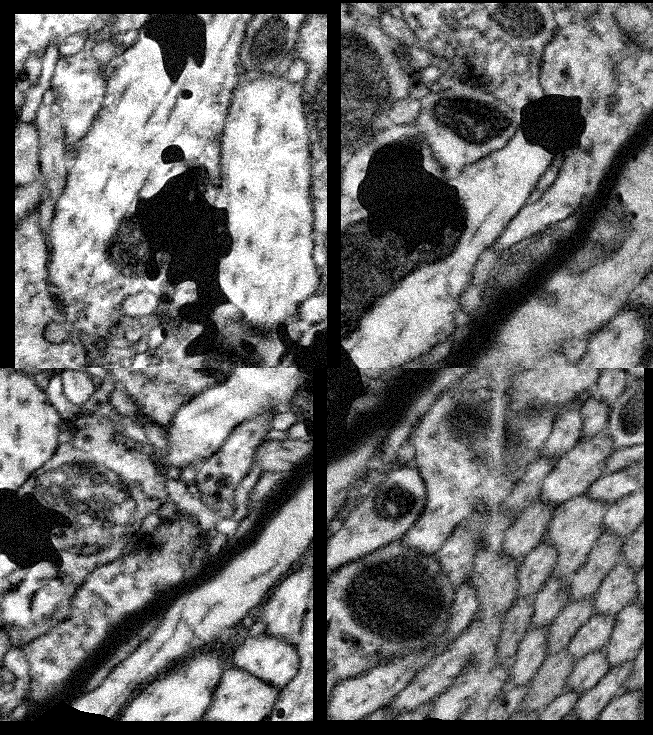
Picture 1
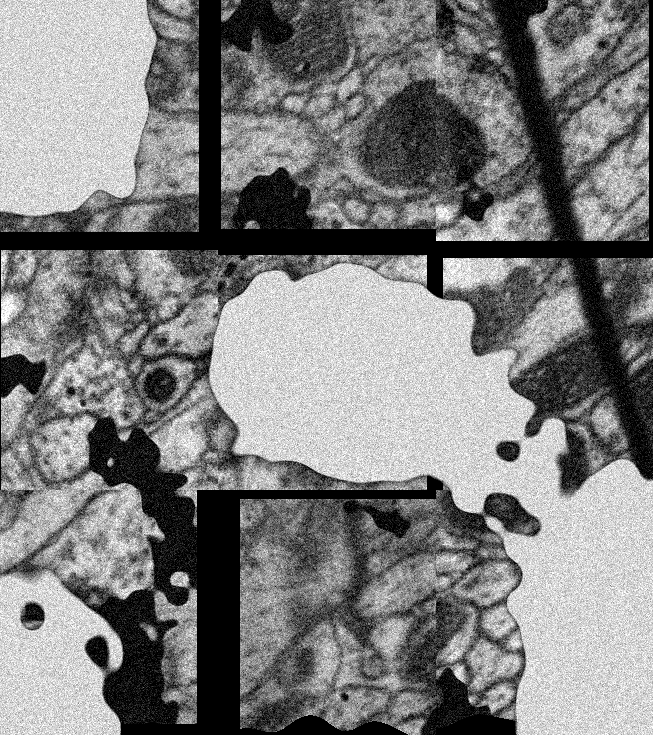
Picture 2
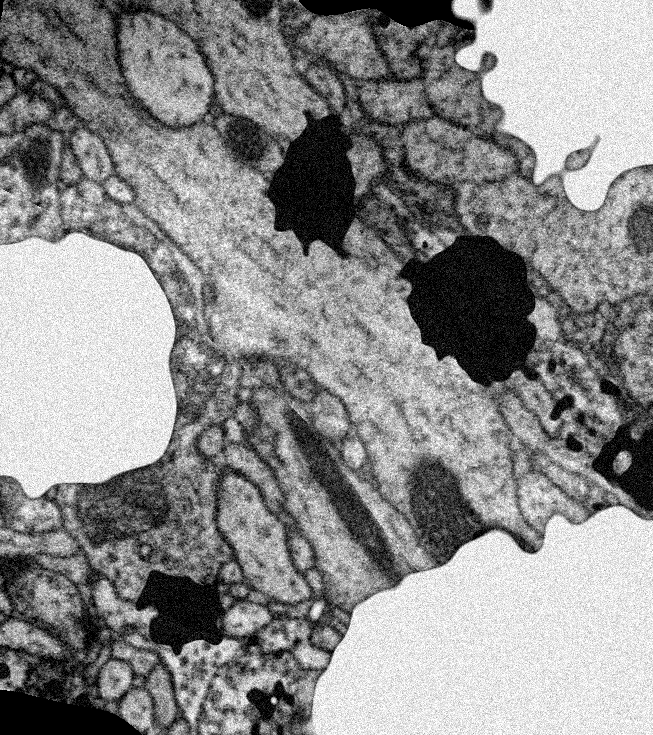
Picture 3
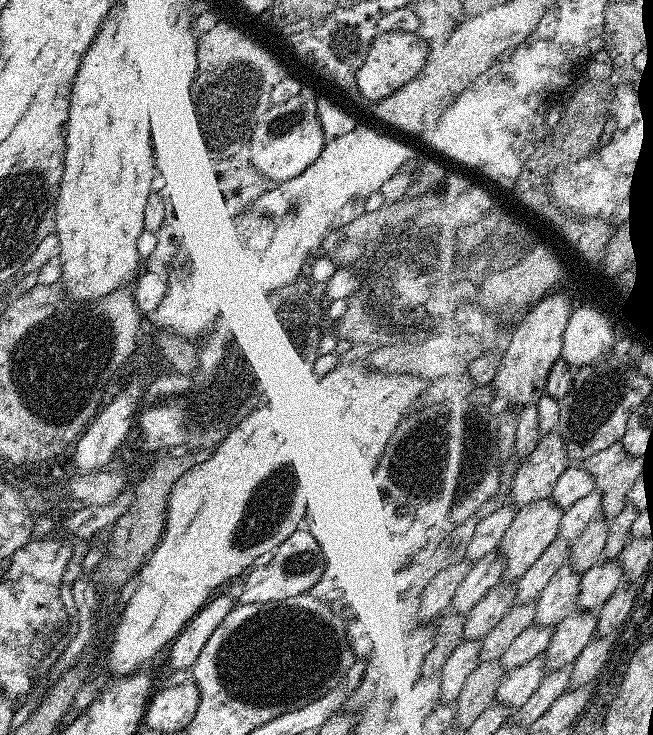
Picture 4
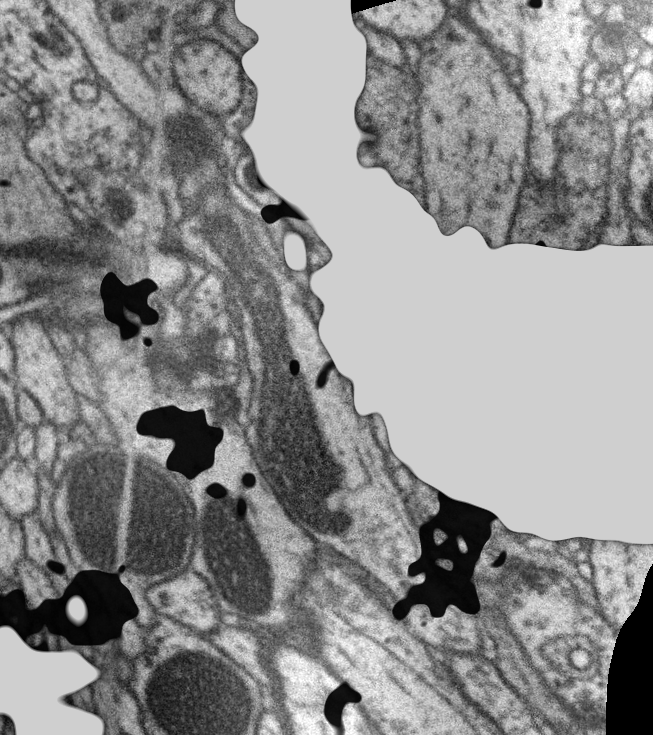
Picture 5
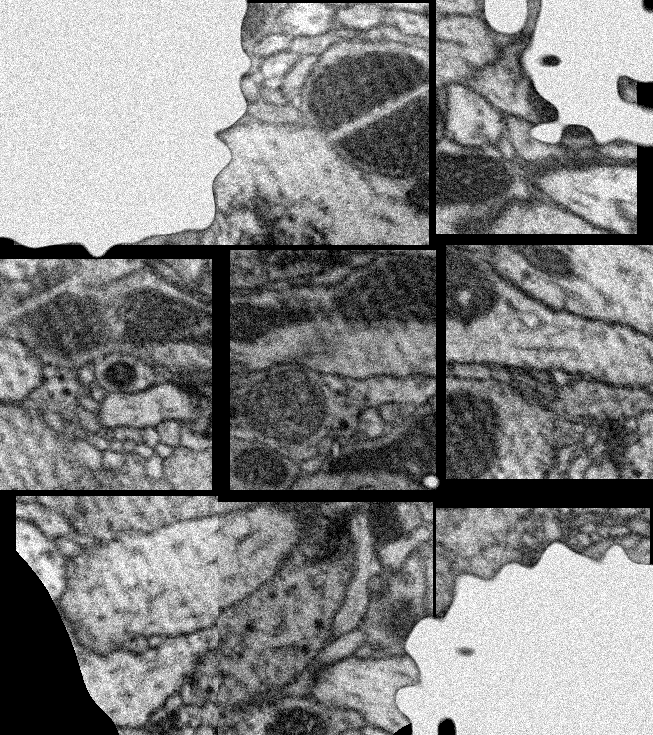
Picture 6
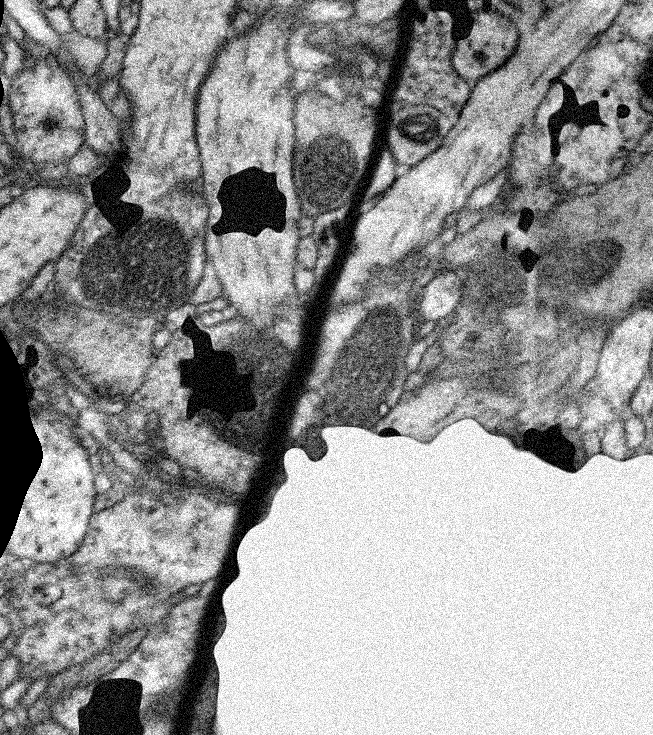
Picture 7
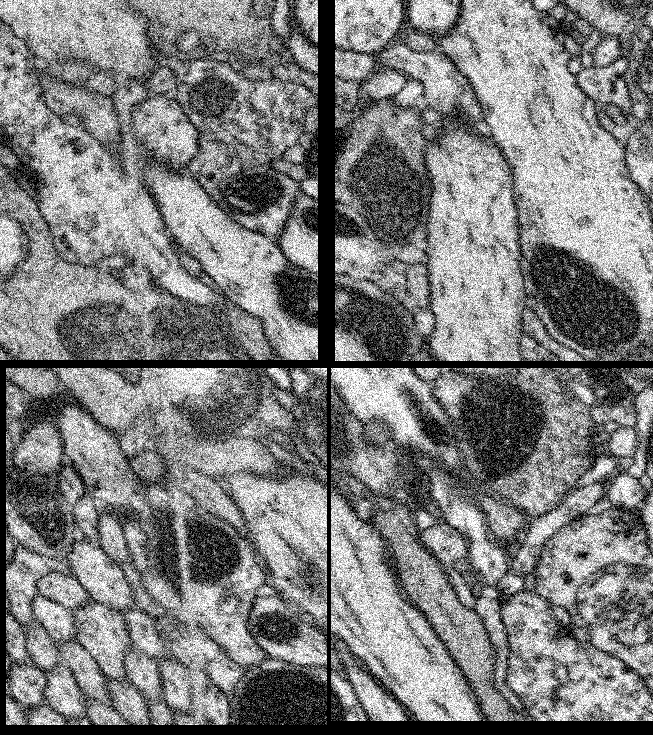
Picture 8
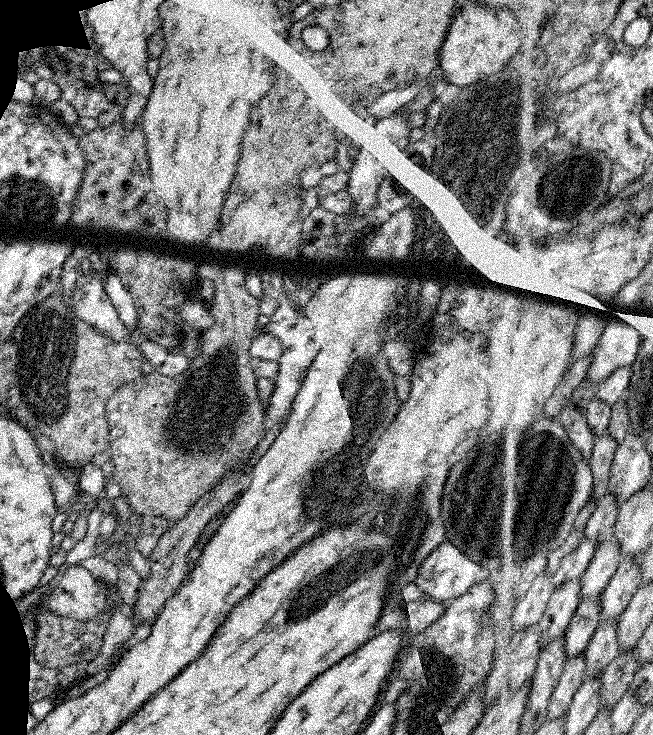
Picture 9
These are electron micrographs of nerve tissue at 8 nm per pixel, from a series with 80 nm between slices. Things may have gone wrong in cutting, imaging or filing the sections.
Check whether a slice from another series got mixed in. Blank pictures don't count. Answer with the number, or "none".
3

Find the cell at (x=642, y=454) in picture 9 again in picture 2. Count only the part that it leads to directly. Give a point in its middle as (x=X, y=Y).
(x=488, y=586)

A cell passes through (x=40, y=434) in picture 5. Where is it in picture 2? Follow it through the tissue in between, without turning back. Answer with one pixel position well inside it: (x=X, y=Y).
(x=436, y=563)

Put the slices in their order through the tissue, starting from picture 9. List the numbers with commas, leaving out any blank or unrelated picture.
9, 6, 5, 2, 7, 4, 8, 1

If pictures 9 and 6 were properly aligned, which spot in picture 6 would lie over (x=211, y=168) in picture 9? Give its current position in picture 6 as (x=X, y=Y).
(x=216, y=541)

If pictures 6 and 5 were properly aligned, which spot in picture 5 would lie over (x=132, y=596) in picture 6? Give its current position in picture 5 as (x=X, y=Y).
(x=469, y=78)

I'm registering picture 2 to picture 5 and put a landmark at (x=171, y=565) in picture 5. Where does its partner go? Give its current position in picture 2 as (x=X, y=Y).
(x=577, y=440)

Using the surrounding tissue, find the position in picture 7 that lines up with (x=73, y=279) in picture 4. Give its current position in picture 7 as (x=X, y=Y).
(x=238, y=319)

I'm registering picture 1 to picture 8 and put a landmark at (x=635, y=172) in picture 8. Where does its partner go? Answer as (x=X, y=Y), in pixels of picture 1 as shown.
(x=100, y=92)

